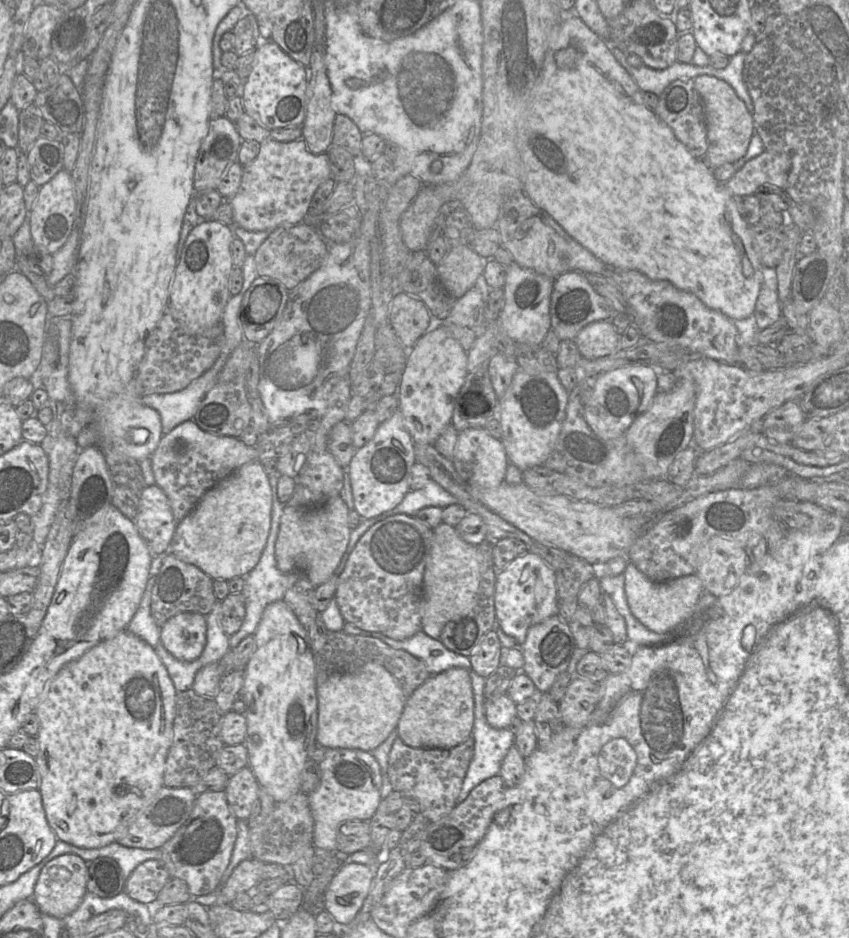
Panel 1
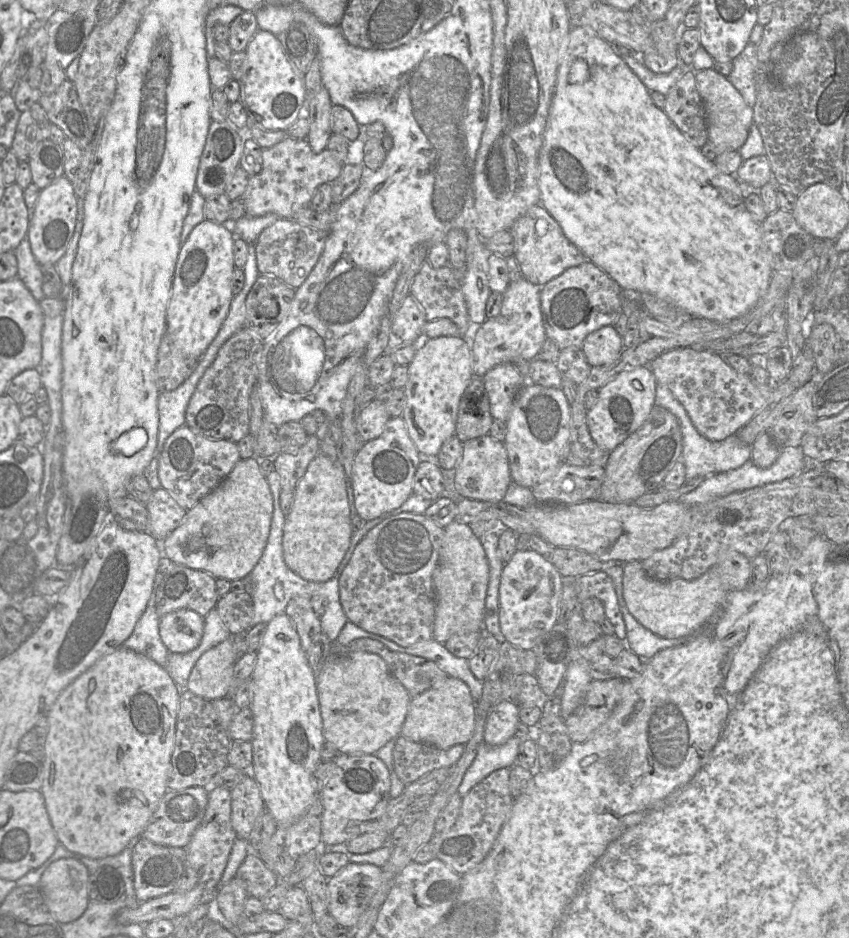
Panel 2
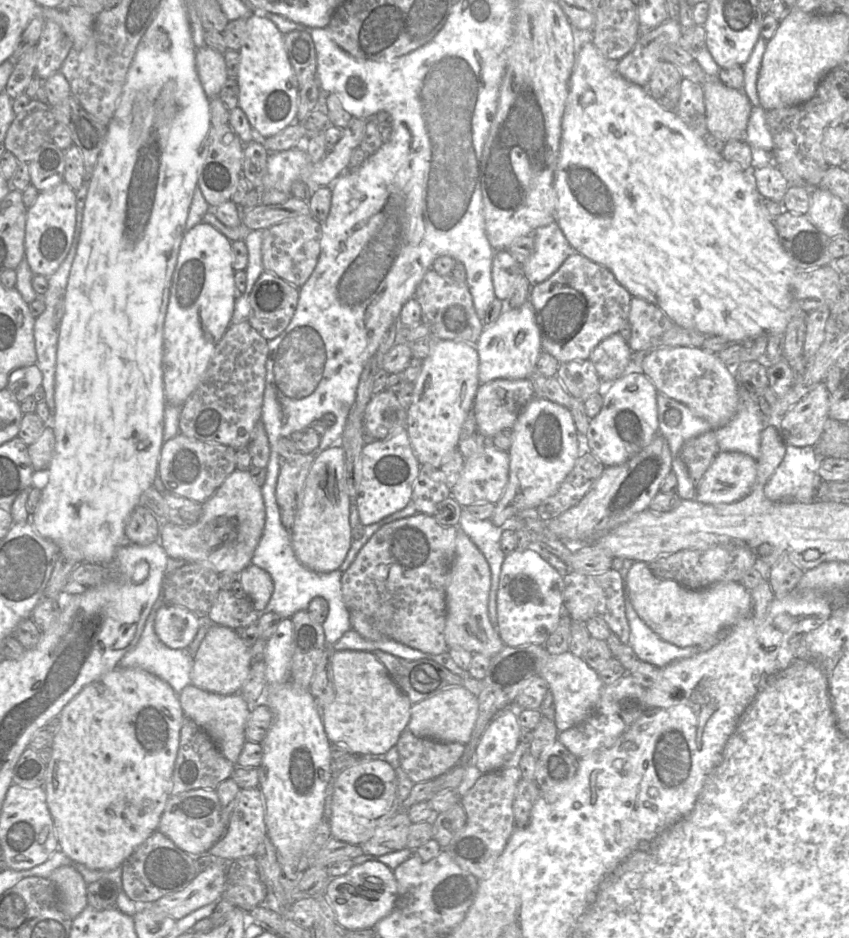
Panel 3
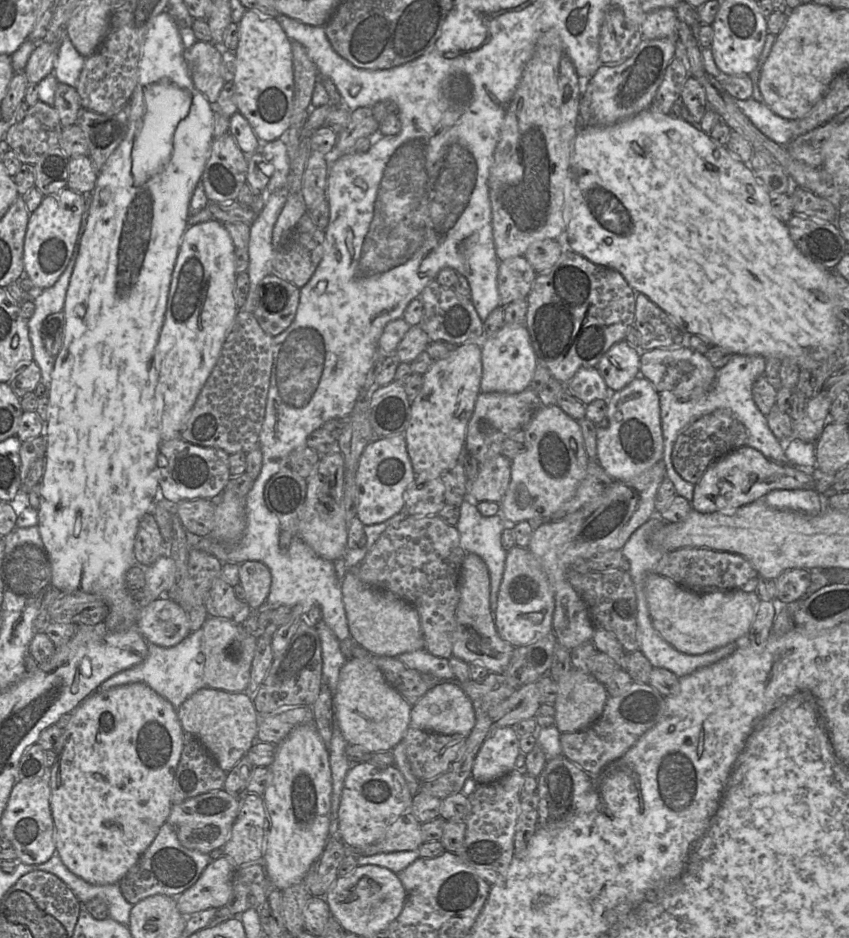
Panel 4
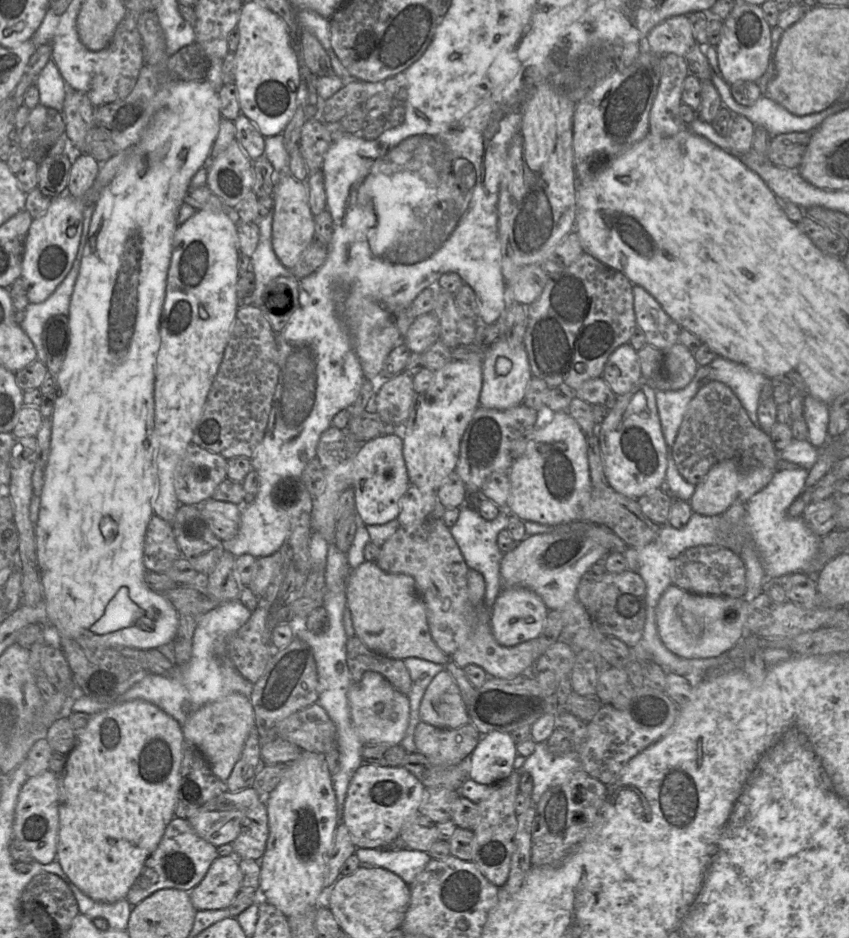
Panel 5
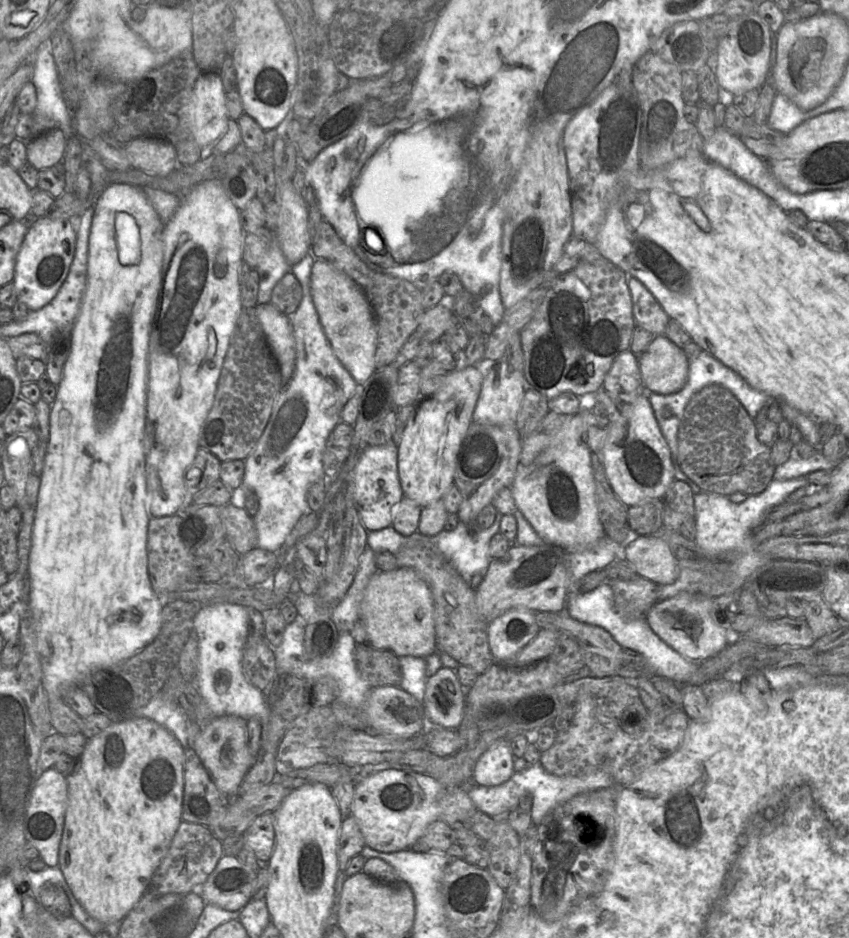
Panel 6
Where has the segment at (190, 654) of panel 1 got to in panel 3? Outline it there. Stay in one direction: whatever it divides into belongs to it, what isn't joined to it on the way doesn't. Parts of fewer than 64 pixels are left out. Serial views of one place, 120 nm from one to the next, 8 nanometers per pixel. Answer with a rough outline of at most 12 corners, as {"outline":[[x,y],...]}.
{"outline":[[180,606],[156,612],[155,633],[172,649],[187,648],[200,619]]}

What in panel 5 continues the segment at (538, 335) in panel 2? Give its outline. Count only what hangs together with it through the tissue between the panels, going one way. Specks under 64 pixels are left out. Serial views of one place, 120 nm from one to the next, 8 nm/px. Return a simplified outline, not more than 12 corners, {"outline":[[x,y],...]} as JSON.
{"outline":[[524,344],[484,353],[479,406],[521,404],[531,378]]}

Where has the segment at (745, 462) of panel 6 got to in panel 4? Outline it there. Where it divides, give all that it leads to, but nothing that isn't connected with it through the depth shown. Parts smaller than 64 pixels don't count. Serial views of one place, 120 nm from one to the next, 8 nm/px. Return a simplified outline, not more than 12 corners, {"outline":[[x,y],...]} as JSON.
{"outline":[[717,409],[680,433],[673,466],[695,485],[712,462],[746,446],[745,426]]}

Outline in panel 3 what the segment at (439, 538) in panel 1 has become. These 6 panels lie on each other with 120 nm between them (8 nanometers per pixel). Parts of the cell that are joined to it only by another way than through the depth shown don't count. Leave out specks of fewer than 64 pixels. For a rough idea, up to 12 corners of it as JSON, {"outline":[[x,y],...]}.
{"outline":[[459,528],[446,589],[445,641],[493,658],[490,567]]}

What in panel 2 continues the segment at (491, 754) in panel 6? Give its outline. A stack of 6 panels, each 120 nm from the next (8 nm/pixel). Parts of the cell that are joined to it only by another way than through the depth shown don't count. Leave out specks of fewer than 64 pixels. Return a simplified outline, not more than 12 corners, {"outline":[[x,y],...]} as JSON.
{"outline":[[496,704],[486,719],[483,743],[496,747],[513,737],[519,708]]}

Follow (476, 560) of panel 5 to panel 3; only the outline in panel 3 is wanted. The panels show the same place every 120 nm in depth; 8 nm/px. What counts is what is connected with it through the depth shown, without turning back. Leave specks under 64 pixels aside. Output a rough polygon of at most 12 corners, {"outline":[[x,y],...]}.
{"outline":[[462,508],[458,528],[491,572],[488,617],[497,626],[497,591],[505,554],[503,528]]}

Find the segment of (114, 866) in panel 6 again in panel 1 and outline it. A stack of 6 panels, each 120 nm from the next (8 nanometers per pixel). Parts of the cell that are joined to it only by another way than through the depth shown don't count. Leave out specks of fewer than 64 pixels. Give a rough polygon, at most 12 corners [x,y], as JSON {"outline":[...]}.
{"outline":[[129,631],[36,707],[58,840],[117,842],[164,786],[176,694]]}

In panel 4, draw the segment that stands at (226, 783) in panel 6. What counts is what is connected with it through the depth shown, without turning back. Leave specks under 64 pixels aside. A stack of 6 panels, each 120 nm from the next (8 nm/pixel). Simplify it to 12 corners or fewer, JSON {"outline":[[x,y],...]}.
{"outline":[[204,687],[177,711],[226,773],[258,741],[246,692]]}

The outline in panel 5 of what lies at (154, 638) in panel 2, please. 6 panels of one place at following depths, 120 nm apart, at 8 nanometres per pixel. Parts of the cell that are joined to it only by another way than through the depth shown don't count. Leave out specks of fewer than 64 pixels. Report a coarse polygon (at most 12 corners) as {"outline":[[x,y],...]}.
{"outline":[[239,600],[203,614],[189,662],[149,673],[120,701],[150,702],[183,727],[207,703],[254,684],[227,655],[252,613]]}

